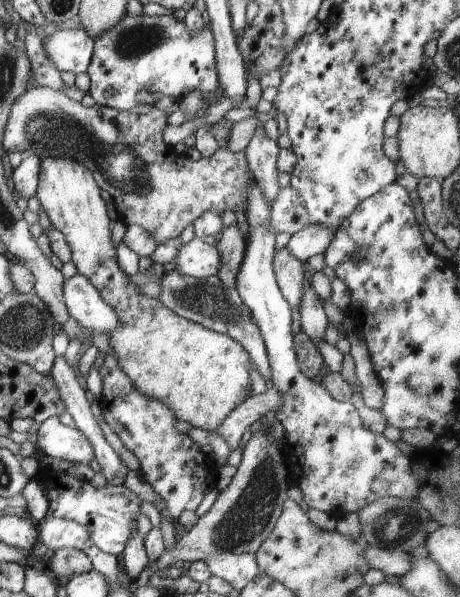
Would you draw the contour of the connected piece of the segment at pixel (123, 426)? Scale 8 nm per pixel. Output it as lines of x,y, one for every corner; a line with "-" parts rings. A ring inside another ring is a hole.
112,347
108,349
99,373
103,375
104,384
100,398
104,419
118,435
124,447
138,458
141,480
148,482
156,494
166,502
170,519
177,524
175,531
178,531
180,513
186,510
195,511
204,496
216,488
217,473
212,457
203,453
198,443
188,434
176,431
178,421
174,417
174,411
170,411
164,403
150,399
131,387
126,373
118,367
118,359

